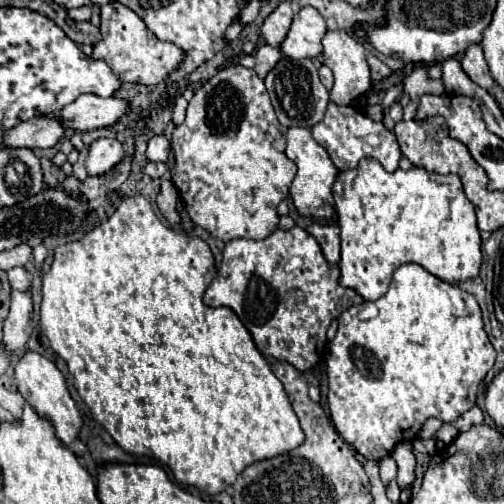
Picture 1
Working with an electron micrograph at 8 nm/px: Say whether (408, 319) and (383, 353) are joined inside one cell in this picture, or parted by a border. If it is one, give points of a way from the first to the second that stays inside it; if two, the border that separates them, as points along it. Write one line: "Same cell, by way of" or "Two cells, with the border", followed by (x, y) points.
Same cell, by way of (397, 335)

